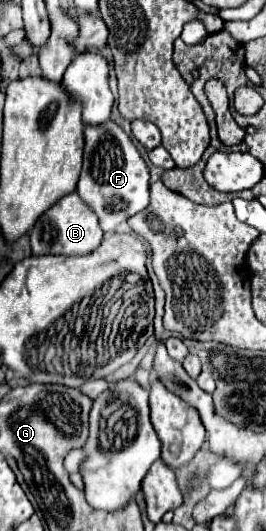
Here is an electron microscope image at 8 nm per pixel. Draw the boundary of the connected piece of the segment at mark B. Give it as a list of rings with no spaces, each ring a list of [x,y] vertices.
[[[67,194],[63,196],[55,206],[51,206],[33,226],[29,232],[31,236],[31,254],[33,256],[43,256],[43,254],[53,254],[53,256],[85,256],[91,254],[103,238],[103,230],[97,224],[97,216],[91,208],[79,200],[79,194]]]

